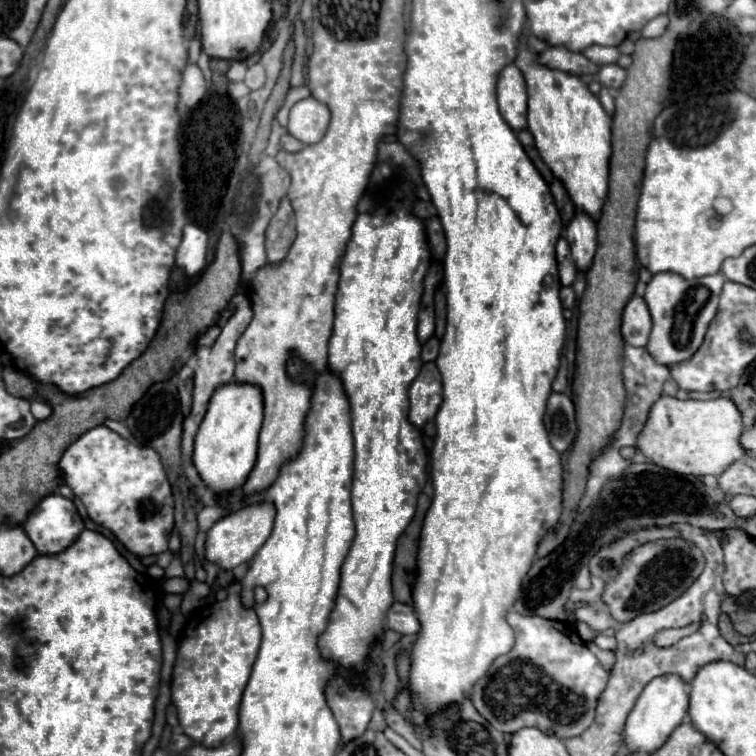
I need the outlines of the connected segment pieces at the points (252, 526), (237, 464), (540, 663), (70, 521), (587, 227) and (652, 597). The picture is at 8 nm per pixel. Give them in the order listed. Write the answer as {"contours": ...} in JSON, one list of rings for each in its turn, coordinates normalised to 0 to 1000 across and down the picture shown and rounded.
{"contours":[[[[347,663],[341,668],[325,668],[317,676],[294,684],[275,702],[272,739],[294,747],[296,753],[310,753],[320,745],[328,745],[341,731],[341,726],[352,718],[352,713],[357,710],[360,694],[362,694],[362,681],[365,681],[362,668],[357,663]]],[[[299,507],[283,515],[275,544],[257,581],[257,615],[283,655],[315,652],[336,620],[341,573],[347,565],[347,515],[331,507]]],[[[683,808],[672,811],[672,824],[683,837],[683,853],[675,864],[659,869],[648,888],[627,906],[622,927],[630,940],[664,970],[683,970],[690,962],[709,962],[720,970],[733,970],[741,978],[772,970],[786,954],[791,922],[804,903],[804,888],[772,853],[757,824],[728,821],[720,816],[690,816]]],[[[63,655],[40,676],[32,700],[53,734],[69,734],[93,724],[103,713],[111,689],[93,660]]],[[[762,282],[749,300],[749,316],[757,329],[757,340],[767,358],[778,358],[788,335],[788,295],[772,284]]],[[[902,710],[852,718],[828,734],[817,763],[804,769],[799,795],[812,819],[833,821],[833,816],[844,816],[844,811],[860,811],[884,800],[892,790],[899,790],[918,771],[918,763],[929,758],[931,745],[929,729]]]]}

